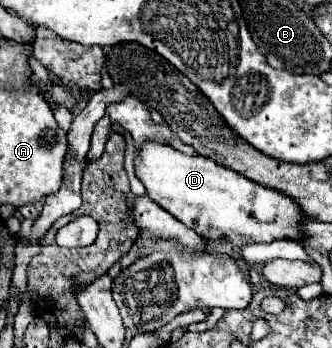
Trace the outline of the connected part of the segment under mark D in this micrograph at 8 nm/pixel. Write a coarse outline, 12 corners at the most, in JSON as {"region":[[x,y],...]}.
{"region":[[145,143],[135,173],[203,239],[305,239],[295,199]]}

